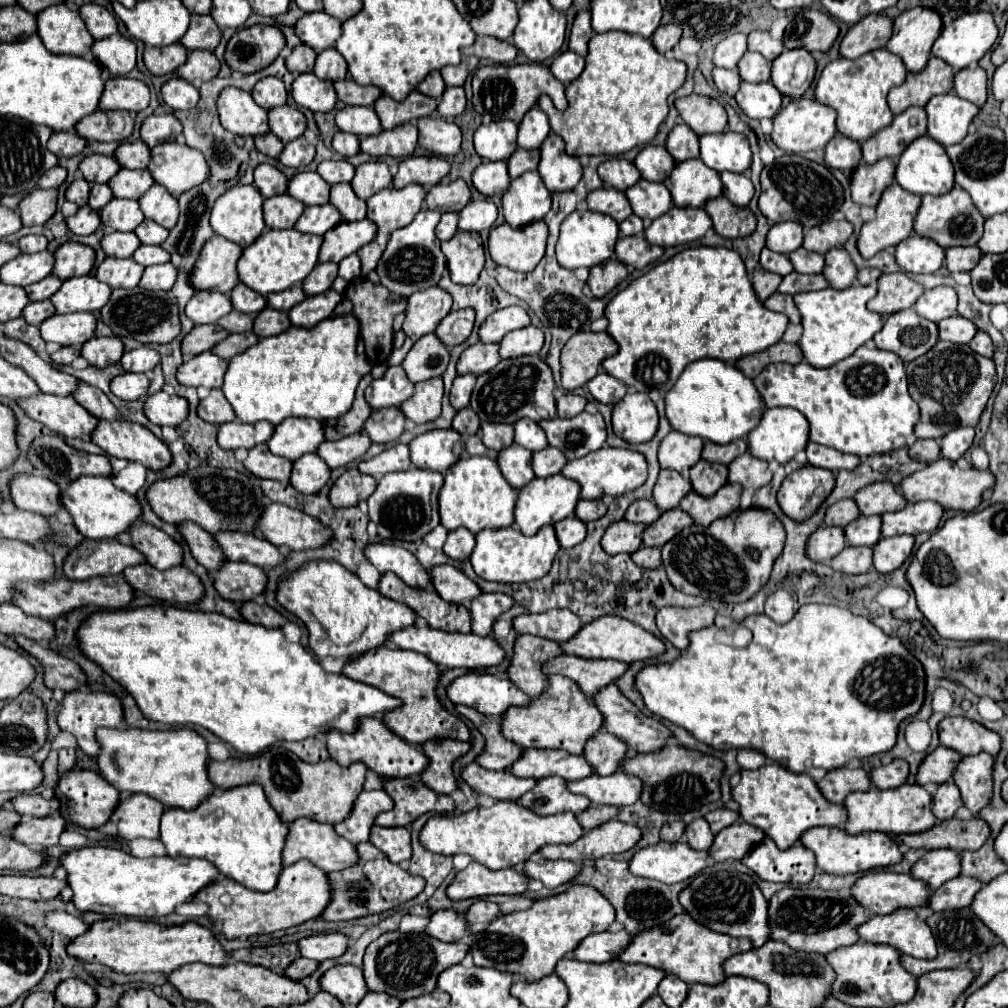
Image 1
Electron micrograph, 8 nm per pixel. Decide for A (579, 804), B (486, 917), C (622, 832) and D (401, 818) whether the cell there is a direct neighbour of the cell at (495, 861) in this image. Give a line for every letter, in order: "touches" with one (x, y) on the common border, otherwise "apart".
A: touches (545, 815)
B: apart
C: touches (562, 843)
D: touches (442, 814)

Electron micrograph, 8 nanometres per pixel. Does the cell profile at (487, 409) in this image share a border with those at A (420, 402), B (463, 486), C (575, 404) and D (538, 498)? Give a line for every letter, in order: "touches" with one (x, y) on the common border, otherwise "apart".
A: apart
B: apart
C: touches (556, 407)
D: apart

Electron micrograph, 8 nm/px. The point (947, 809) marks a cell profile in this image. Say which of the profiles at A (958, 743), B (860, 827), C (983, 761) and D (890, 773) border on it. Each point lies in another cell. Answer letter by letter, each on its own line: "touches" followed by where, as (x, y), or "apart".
A: apart
B: touches (932, 811)
C: touches (959, 791)
D: apart

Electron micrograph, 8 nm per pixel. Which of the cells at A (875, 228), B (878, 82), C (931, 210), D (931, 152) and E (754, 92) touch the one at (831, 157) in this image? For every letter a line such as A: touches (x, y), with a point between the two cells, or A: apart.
A: apart
B: touches (848, 137)
C: apart
D: apart
E: apart

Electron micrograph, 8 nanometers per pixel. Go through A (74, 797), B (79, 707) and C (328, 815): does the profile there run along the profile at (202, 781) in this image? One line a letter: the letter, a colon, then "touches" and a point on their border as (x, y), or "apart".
A: touches (109, 782)
B: touches (97, 738)
C: touches (209, 776)

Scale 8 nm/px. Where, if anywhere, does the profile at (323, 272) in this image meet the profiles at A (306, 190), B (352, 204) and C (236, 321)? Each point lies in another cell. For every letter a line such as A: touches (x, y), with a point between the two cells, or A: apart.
A: apart
B: apart
C: apart

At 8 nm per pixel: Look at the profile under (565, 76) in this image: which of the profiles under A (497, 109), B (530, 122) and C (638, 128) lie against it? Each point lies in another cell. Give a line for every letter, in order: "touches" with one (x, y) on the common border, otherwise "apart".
A: touches (555, 77)
B: apart
C: touches (578, 75)

